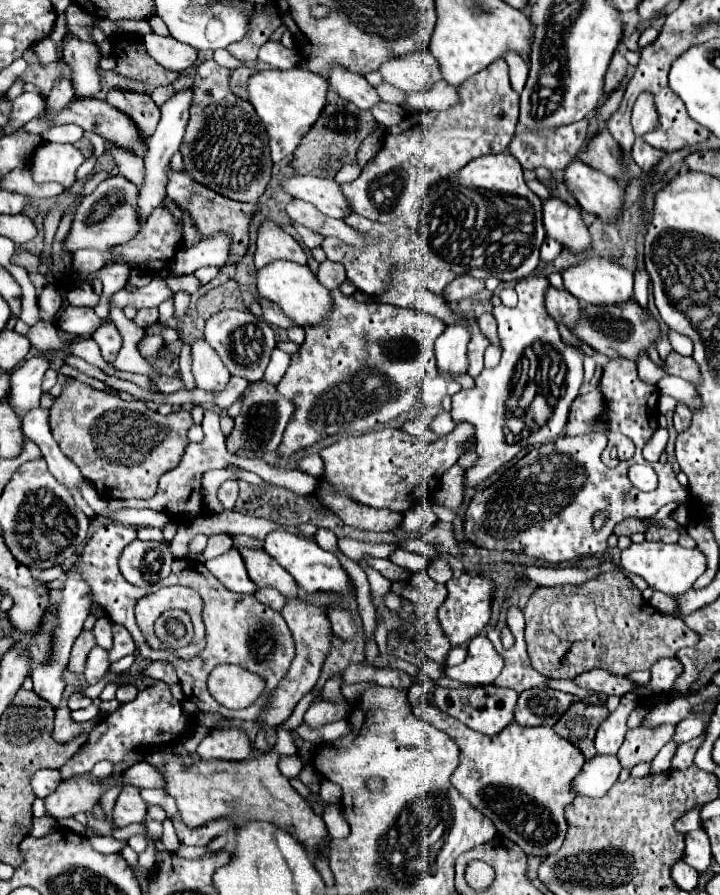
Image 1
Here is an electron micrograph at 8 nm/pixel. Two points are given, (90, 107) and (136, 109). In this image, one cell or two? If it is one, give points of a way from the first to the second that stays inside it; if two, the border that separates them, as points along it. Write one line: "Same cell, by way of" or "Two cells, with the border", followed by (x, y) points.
Two cells, with the border (106, 99), (109, 105), (119, 108), (125, 115), (129, 116), (129, 119), (135, 123), (135, 127), (141, 132), (142, 138), (149, 139)

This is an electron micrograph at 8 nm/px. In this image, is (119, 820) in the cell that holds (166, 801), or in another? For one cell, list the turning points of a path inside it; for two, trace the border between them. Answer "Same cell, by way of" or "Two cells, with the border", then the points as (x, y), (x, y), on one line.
Two cells, with the border (141, 789), (141, 797), (144, 799), (144, 802), (146, 802), (146, 804), (149, 807)

